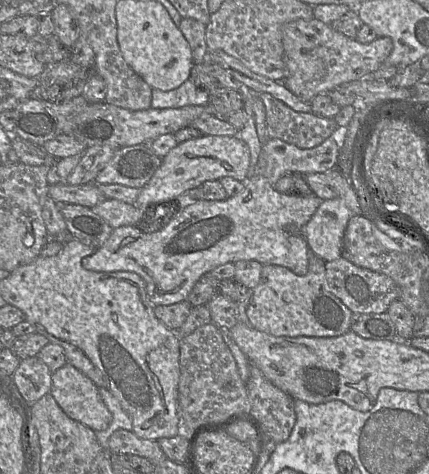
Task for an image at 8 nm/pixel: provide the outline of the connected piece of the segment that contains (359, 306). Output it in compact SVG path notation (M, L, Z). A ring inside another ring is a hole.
M342 256L326 262L325 270L329 291L339 298L353 314L384 313L394 300L399 299L399 287L390 277L356 266Z

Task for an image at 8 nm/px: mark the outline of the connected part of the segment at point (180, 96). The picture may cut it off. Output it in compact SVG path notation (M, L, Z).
M189 78L178 88L162 91L152 88L151 107L155 109L181 108L188 105L205 106L208 104L209 92L197 88Z

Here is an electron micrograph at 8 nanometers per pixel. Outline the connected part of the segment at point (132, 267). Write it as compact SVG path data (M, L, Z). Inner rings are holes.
M253 175L244 183L245 187L241 193L222 201L202 199L185 202L180 212L165 227L154 233L144 233L137 226L114 228L100 248L82 259L82 266L97 272L137 273L145 281L148 298L154 306L170 305L186 300L196 282L204 274L228 262L255 260L262 265L280 265L296 275L305 275L308 271L308 243L301 235L290 235L286 228L290 225L305 226L320 206L322 199L315 194L297 196L280 193L261 175Z

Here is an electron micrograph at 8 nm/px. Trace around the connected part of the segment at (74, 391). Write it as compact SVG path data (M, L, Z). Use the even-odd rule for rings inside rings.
M69 363L52 373L50 393L68 417L94 432L107 429L112 422L99 388Z

